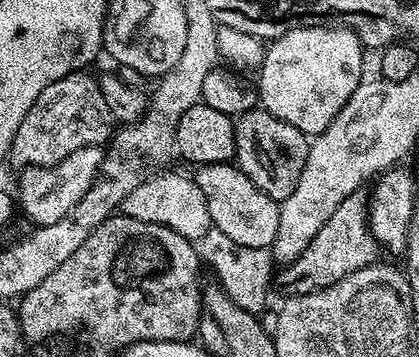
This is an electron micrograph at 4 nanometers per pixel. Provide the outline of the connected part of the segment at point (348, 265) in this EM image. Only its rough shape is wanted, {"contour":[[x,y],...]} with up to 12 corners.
{"contour":[[366,189],[278,271],[288,295],[337,284],[381,254]]}

